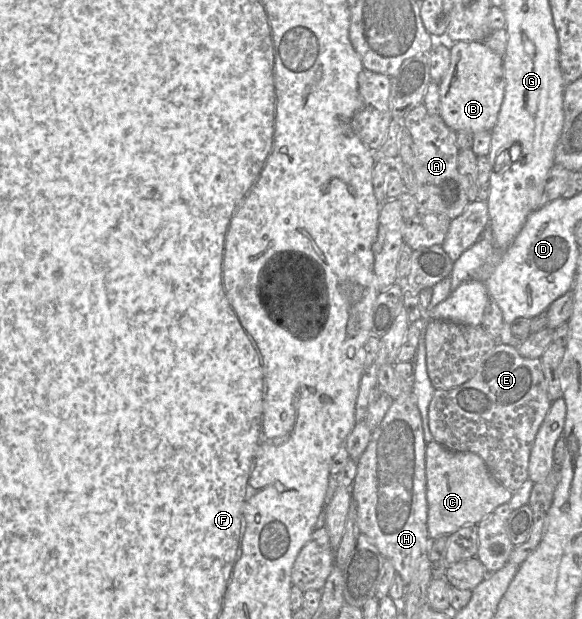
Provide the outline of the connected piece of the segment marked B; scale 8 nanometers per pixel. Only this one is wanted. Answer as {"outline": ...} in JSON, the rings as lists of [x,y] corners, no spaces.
{"outline":[[[482,41],[455,42],[450,49],[450,66],[438,83],[441,118],[455,132],[467,131],[473,134],[481,131],[491,132],[494,128],[505,95],[505,76],[503,57],[490,50]]]}

